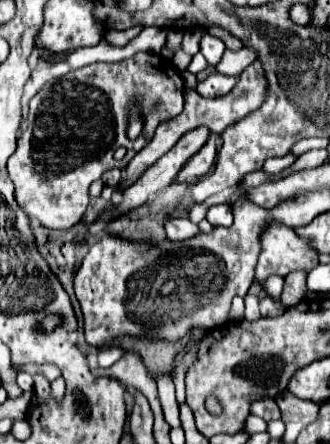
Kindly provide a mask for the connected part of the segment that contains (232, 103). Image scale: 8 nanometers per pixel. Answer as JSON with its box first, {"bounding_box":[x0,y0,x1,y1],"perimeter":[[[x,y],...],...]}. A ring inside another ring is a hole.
{"bounding_box":[126,61,268,177],"perimeter":[[[254,61],[250,67],[246,67],[240,77],[238,77],[238,85],[234,91],[230,91],[228,95],[222,95],[222,97],[202,97],[196,89],[186,89],[184,91],[184,111],[170,119],[170,121],[164,121],[162,125],[158,125],[152,141],[134,155],[134,159],[128,163],[126,167],[126,177],[138,177],[138,173],[142,173],[142,169],[148,169],[150,165],[154,165],[164,153],[168,153],[176,143],[178,139],[188,133],[190,129],[196,129],[196,127],[208,127],[212,133],[222,133],[226,127],[238,123],[240,119],[244,119],[248,113],[252,113],[254,109],[258,109],[258,105],[264,103],[266,99],[266,91],[268,91],[268,79],[266,79],[266,73],[264,73],[264,65],[260,61]]]}

